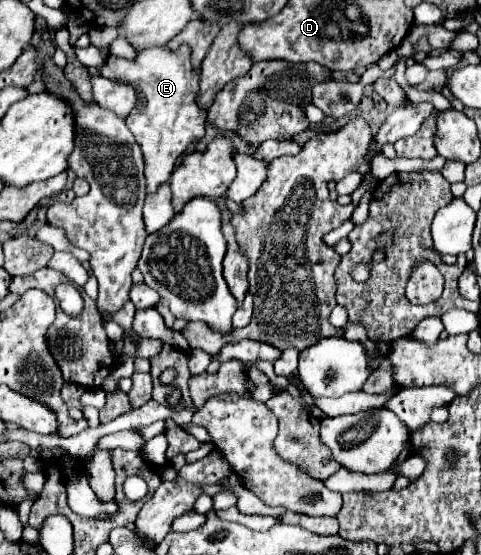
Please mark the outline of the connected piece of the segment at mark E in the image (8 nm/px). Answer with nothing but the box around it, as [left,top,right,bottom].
[102,46,206,194]

